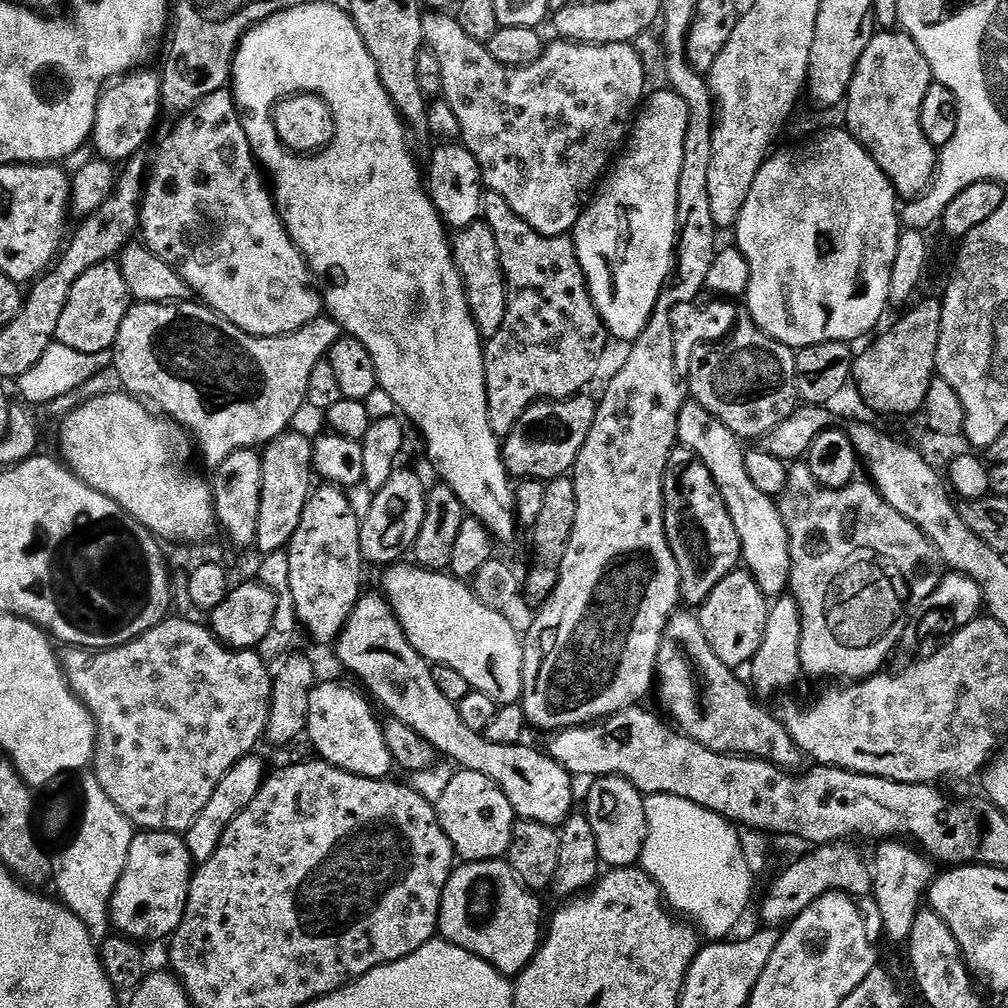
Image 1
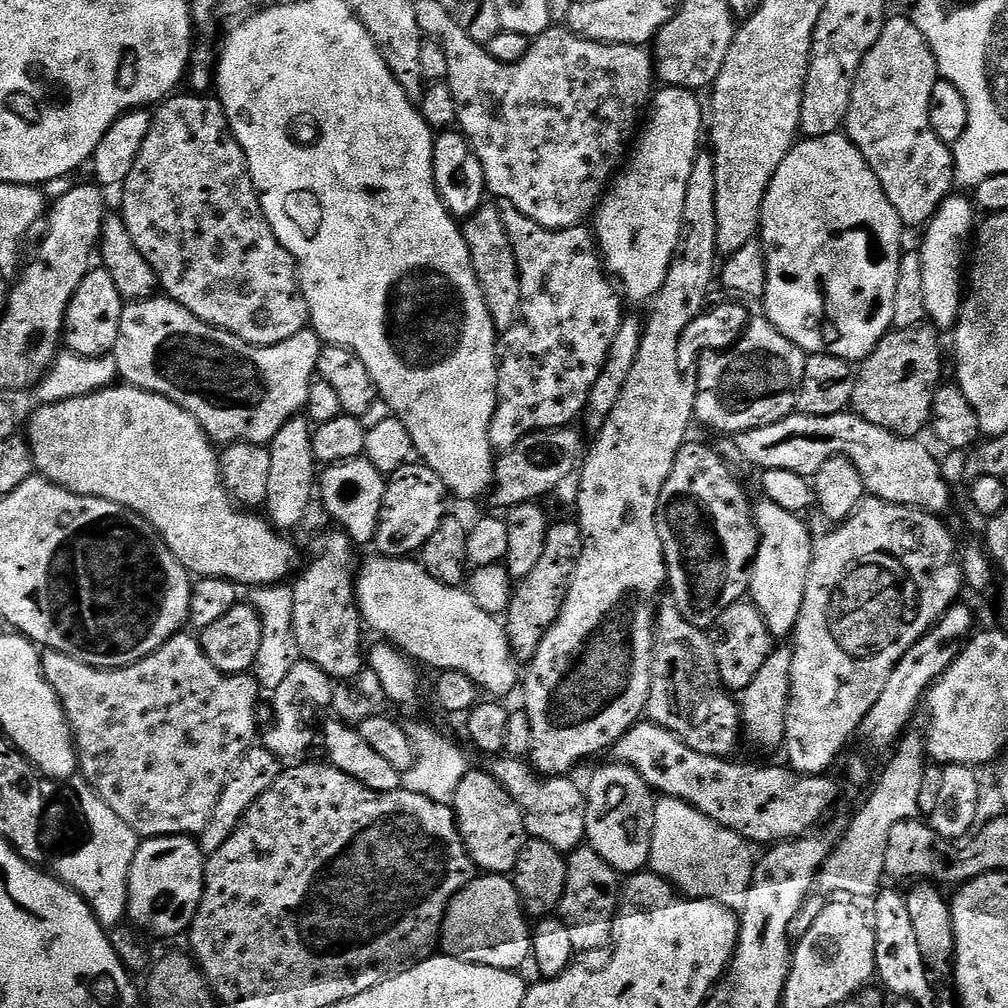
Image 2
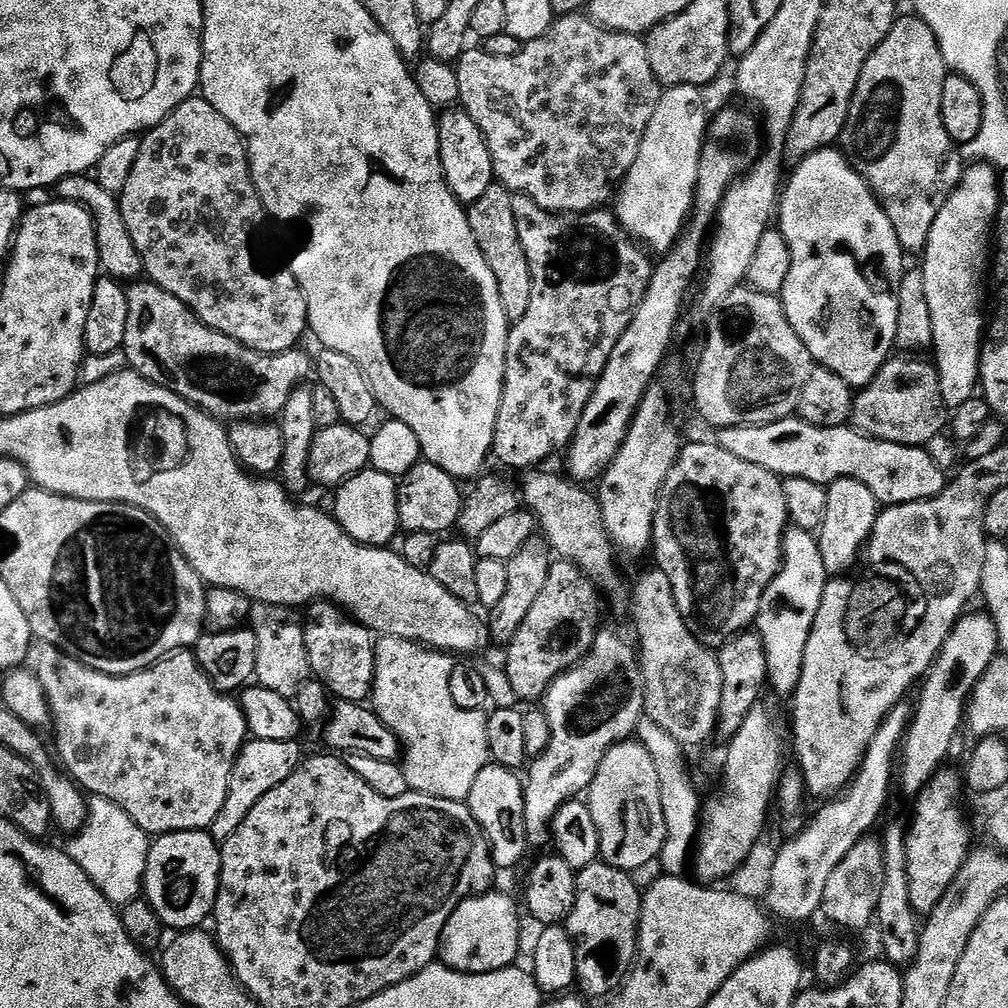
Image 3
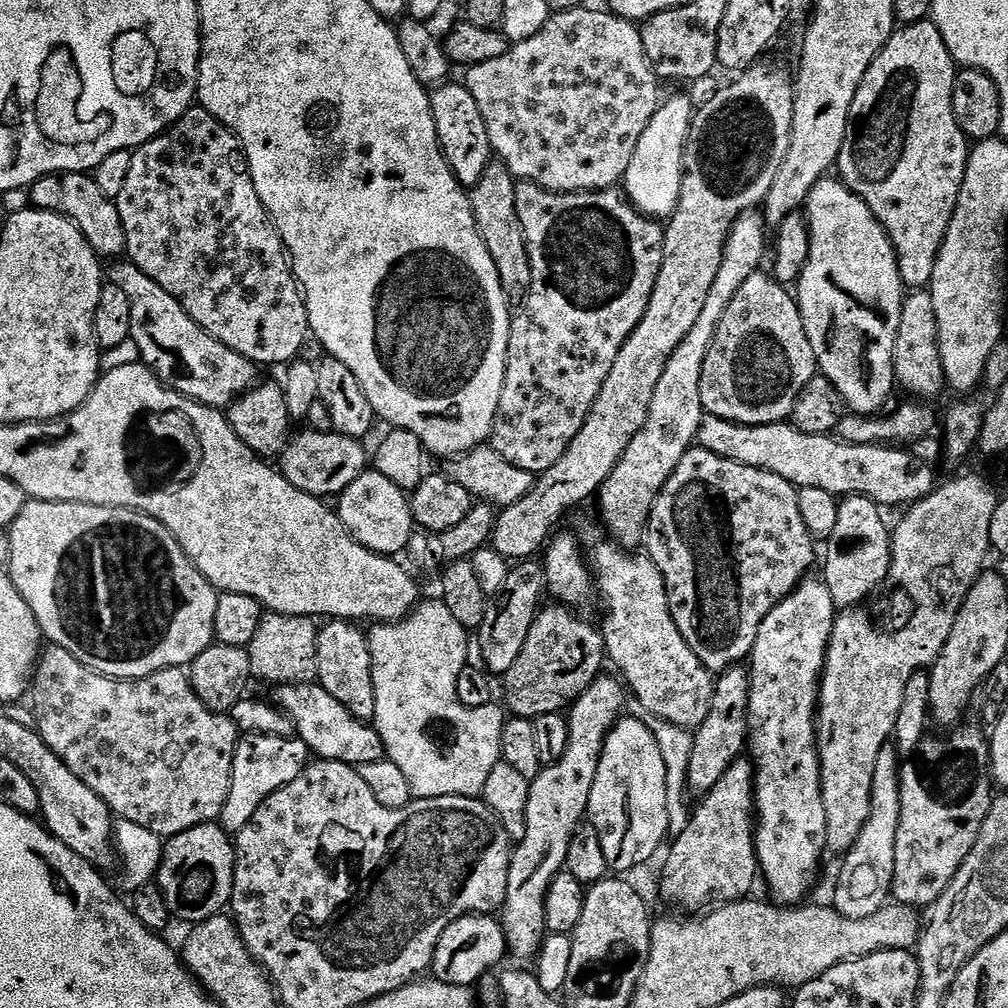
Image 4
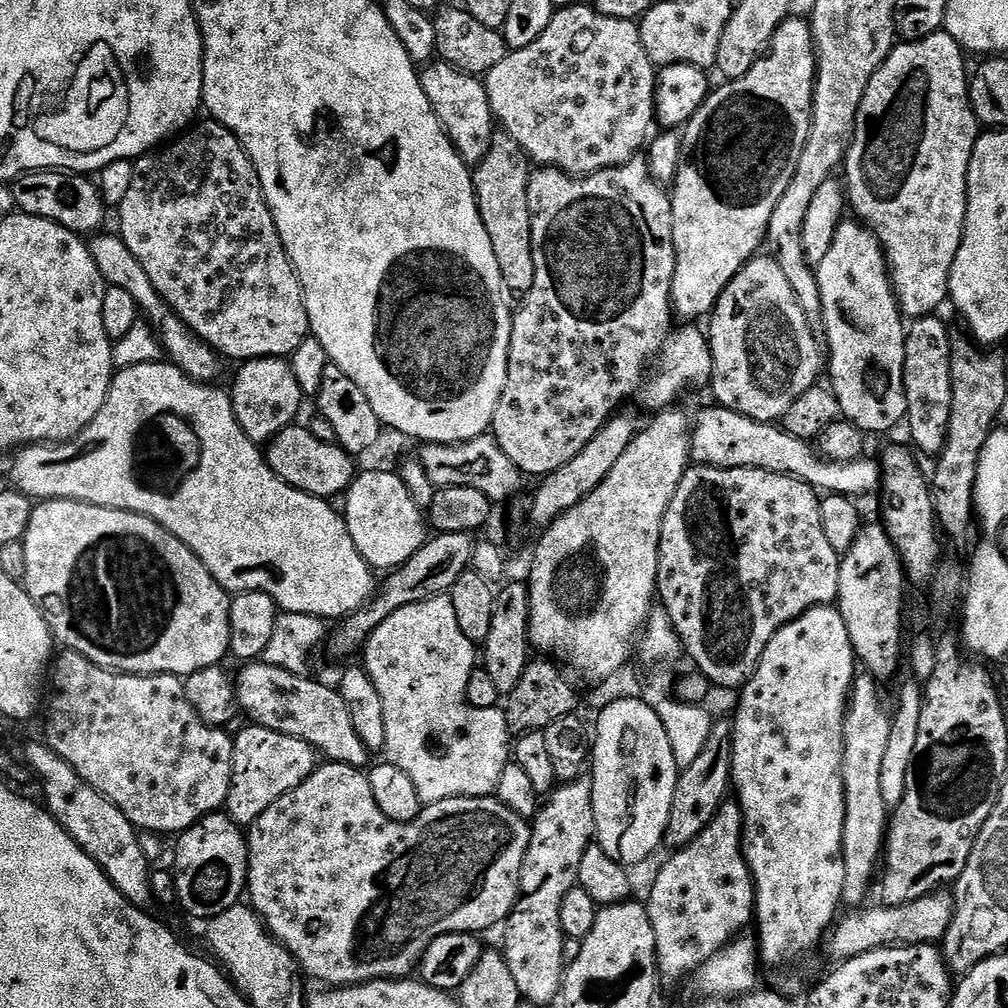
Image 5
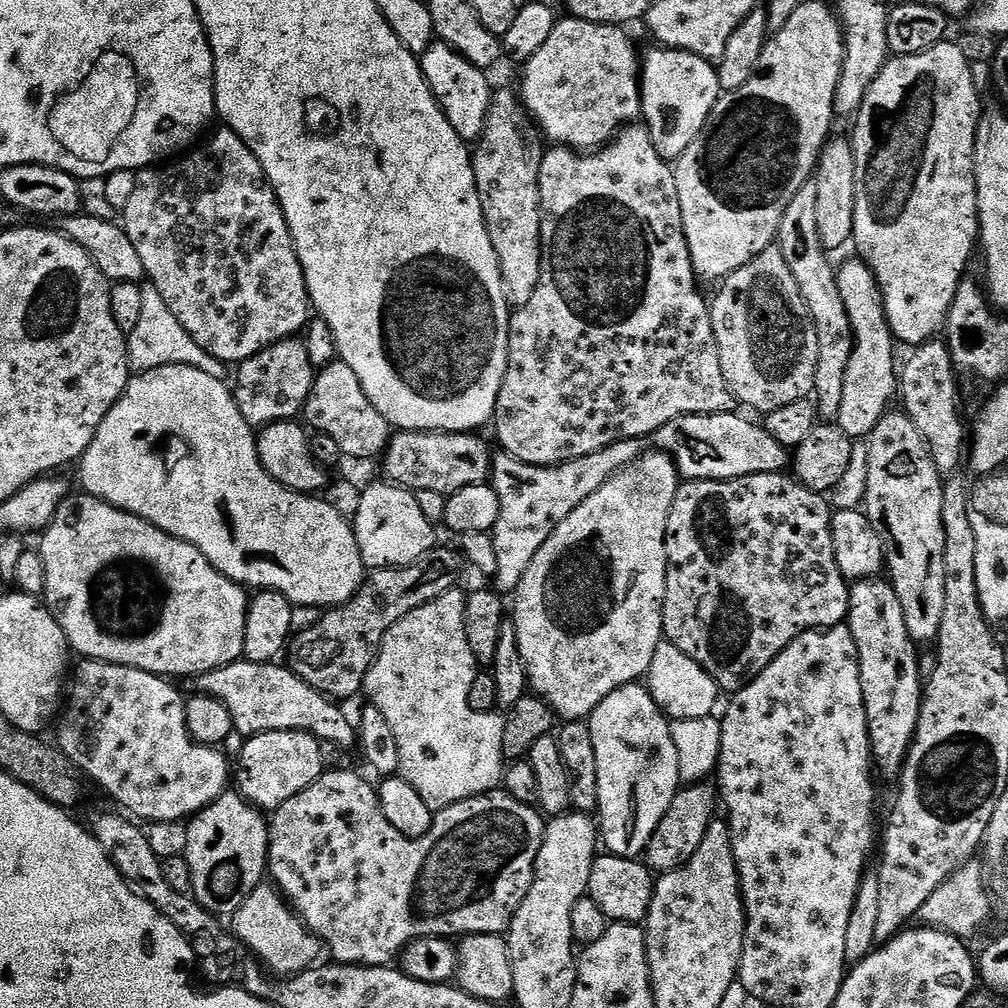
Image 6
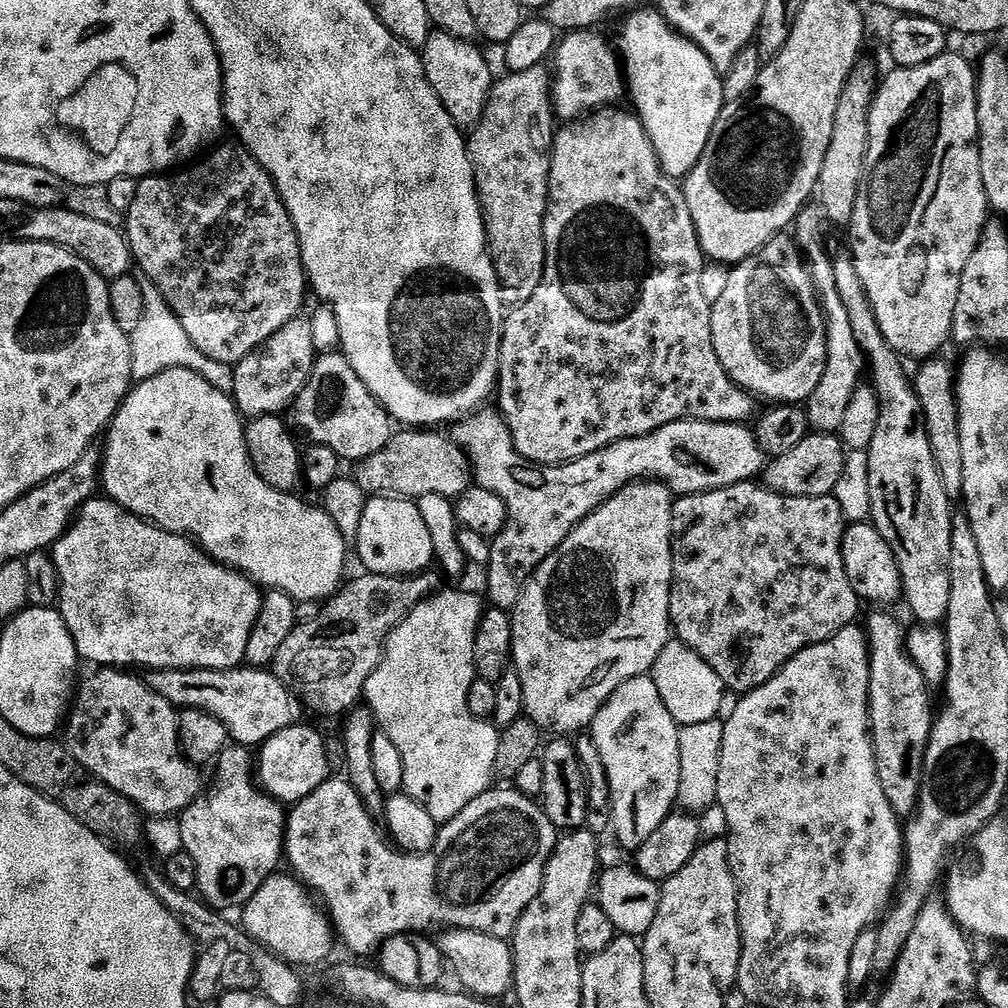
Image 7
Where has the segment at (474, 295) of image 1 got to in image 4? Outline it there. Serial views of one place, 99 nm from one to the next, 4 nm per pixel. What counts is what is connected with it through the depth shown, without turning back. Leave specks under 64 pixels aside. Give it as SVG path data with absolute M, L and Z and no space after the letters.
M493 162L482 174L482 178L470 189L472 213L478 230L498 266L498 278L509 301L520 302L527 296L532 285L532 267L526 250L526 238L522 234L522 222L518 222L518 210L514 202L518 181L505 164Z

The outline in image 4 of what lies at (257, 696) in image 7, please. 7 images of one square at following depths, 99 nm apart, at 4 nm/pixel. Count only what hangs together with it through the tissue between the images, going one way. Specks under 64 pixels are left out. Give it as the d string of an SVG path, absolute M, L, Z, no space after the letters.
M319 683L277 684L271 691L271 703L288 716L295 728L295 735L306 742L313 757L353 766L385 759L384 743L378 730L371 723L354 718L354 714L350 714L350 710L346 710L334 694L326 694Z

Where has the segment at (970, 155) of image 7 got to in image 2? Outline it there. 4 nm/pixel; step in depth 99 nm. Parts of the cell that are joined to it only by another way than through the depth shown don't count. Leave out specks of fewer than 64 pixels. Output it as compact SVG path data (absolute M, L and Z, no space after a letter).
M900 14L893 20L892 17L885 19L878 42L874 42L872 49L864 55L856 71L856 78L852 81L850 106L844 119L843 131L860 151L862 158L866 158L870 170L874 170L886 198L890 198L890 206L894 206L904 226L927 225L945 196L954 188L952 148L944 144L930 126L930 94L934 94L937 79L936 59L928 39L907 15Z

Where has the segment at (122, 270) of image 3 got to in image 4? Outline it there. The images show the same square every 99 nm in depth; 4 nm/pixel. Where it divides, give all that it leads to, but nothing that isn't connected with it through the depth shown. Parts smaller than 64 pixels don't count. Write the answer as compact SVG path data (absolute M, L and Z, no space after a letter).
M51 172L30 185L31 207L47 212L57 212L76 221L78 230L90 242L97 256L120 258L126 252L126 230L122 230L122 218L116 209L116 201L98 190L95 179L86 172Z

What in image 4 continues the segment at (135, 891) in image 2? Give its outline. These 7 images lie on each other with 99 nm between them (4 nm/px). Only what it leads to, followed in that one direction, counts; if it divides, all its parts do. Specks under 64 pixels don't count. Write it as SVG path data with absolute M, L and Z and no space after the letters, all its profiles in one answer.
M219 823L199 824L171 837L164 845L164 857L155 879L162 890L162 898L166 898L169 913L185 920L188 926L221 915L232 903L235 861L233 837Z

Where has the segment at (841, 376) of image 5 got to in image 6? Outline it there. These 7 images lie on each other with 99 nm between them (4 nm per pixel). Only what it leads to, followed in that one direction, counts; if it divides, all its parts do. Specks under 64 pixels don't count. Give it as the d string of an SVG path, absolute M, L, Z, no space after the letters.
M859 258L839 265L836 273L838 290L850 318L856 345L850 354L850 366L846 366L846 383L842 389L842 410L838 410L835 423L853 438L868 438L881 418L893 407L892 399L898 396L898 360L894 337L884 309L884 295L876 281L876 275Z

